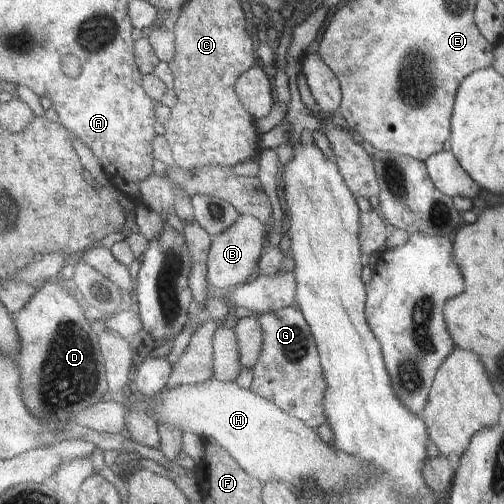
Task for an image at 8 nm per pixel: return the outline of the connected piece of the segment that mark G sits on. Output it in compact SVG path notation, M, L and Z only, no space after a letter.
M291 306L261 314L259 320L263 328L263 350L252 370L254 377L250 389L269 401L273 400L281 410L305 422L309 428L323 426L327 422L323 408L327 380L323 376L315 337L304 313Z

